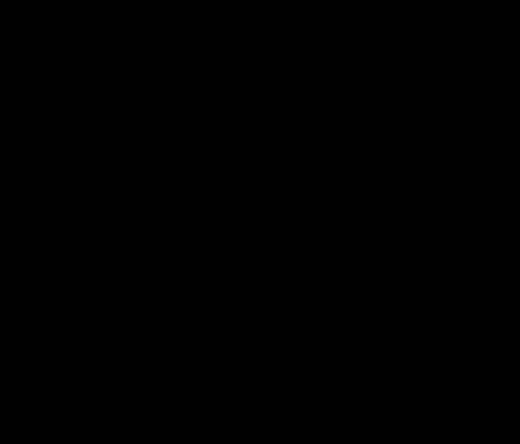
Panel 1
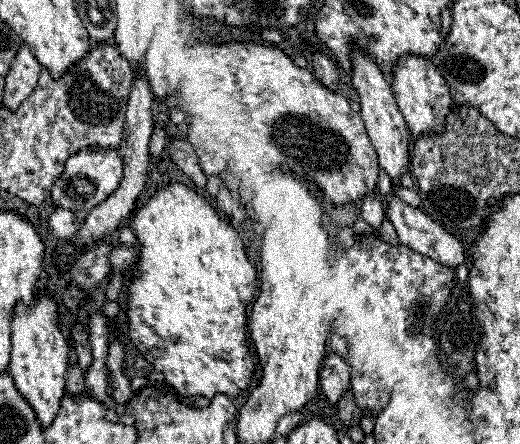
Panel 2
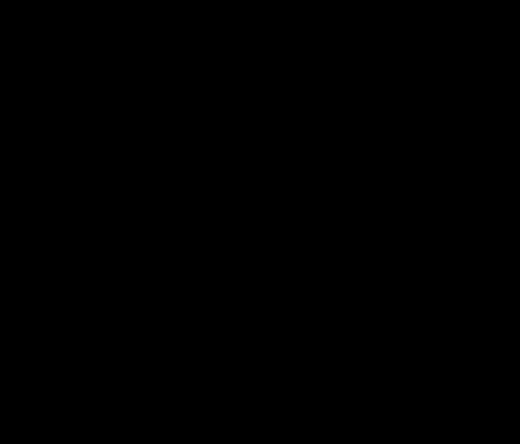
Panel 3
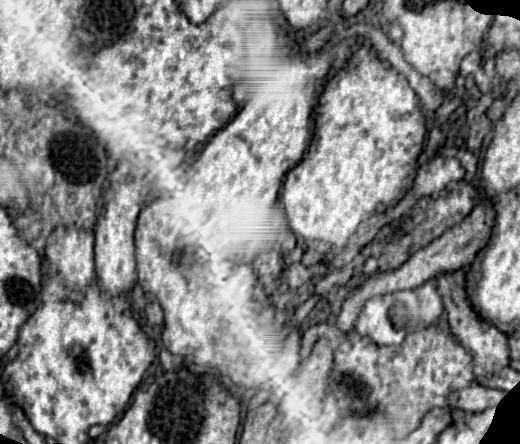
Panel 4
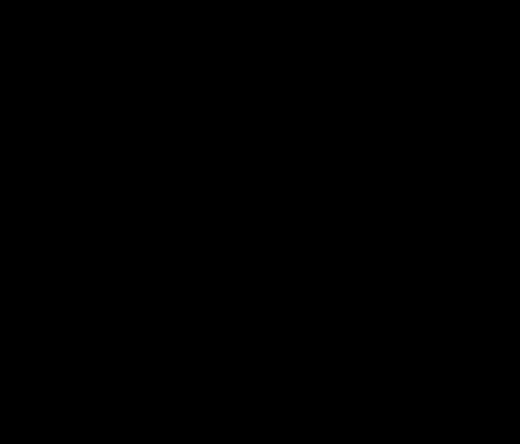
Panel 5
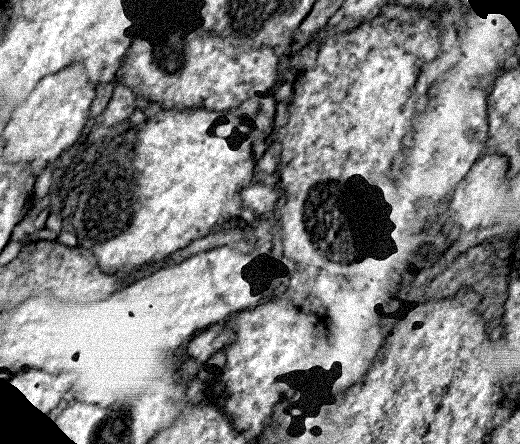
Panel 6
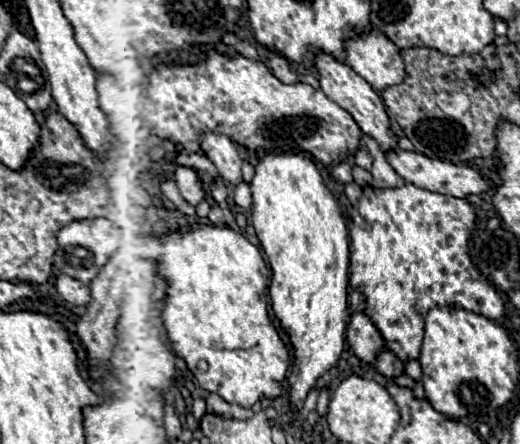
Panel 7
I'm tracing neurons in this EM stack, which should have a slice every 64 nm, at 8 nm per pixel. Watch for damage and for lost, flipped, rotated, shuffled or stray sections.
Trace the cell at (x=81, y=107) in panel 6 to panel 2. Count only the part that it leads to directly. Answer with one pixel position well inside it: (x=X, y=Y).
(x=39, y=352)

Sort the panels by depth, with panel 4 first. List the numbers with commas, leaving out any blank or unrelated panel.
4, 7, 2, 6

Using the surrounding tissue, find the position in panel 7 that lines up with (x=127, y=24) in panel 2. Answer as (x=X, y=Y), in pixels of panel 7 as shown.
(x=59, y=79)

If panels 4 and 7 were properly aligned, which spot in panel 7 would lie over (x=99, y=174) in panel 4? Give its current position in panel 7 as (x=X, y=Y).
(x=415, y=138)

